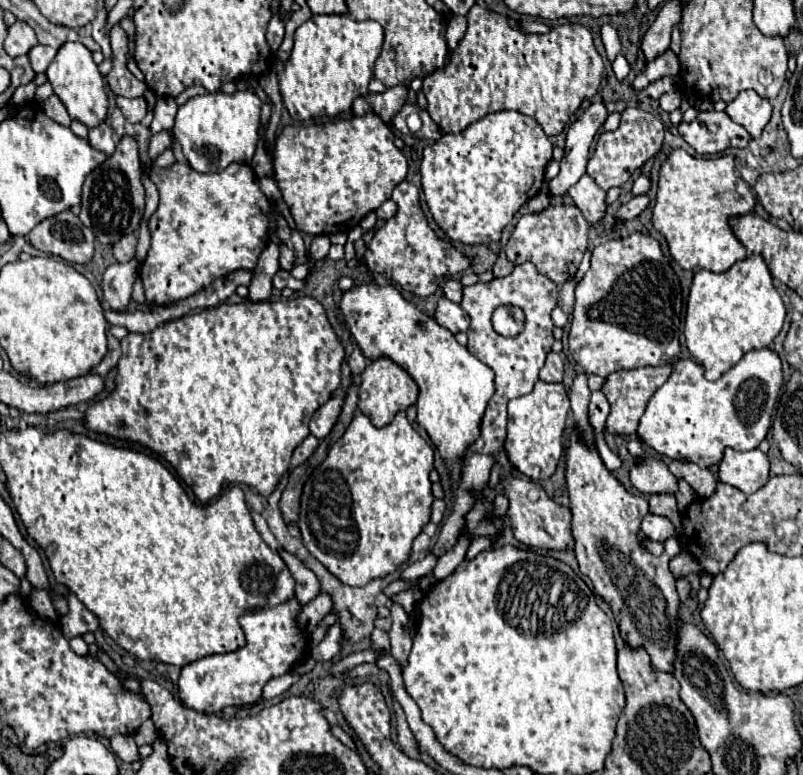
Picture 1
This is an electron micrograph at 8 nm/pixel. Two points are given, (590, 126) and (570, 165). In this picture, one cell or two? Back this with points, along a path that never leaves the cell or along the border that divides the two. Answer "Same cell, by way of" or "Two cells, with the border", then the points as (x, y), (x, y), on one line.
Same cell, by way of (579, 146)

